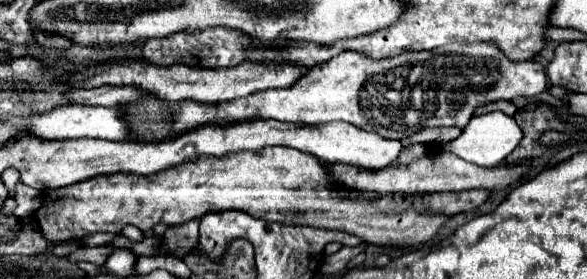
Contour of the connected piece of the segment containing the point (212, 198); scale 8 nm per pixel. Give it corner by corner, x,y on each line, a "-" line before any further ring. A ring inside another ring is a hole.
265,147
257,153
241,151
227,157
201,157
197,161
189,161
185,165
177,165
153,175
135,175
135,173
113,173
113,175
97,175
87,181
61,187
55,191
43,193
43,207
33,215
39,223
39,229
47,241
77,241
91,233
119,233
125,225
135,225
143,231
163,223
163,225
181,225
193,219
199,219
207,213
221,213
229,209
247,211
253,217
265,221
281,221
293,225
311,225
319,229
337,229
351,235
357,235
365,243
373,245
399,245
399,247
415,247
419,243
431,241
449,221
445,213
433,211
417,211
409,207
403,213
381,213
373,209
373,197
361,199
361,191
339,187
327,167
311,153
291,149
291,147

